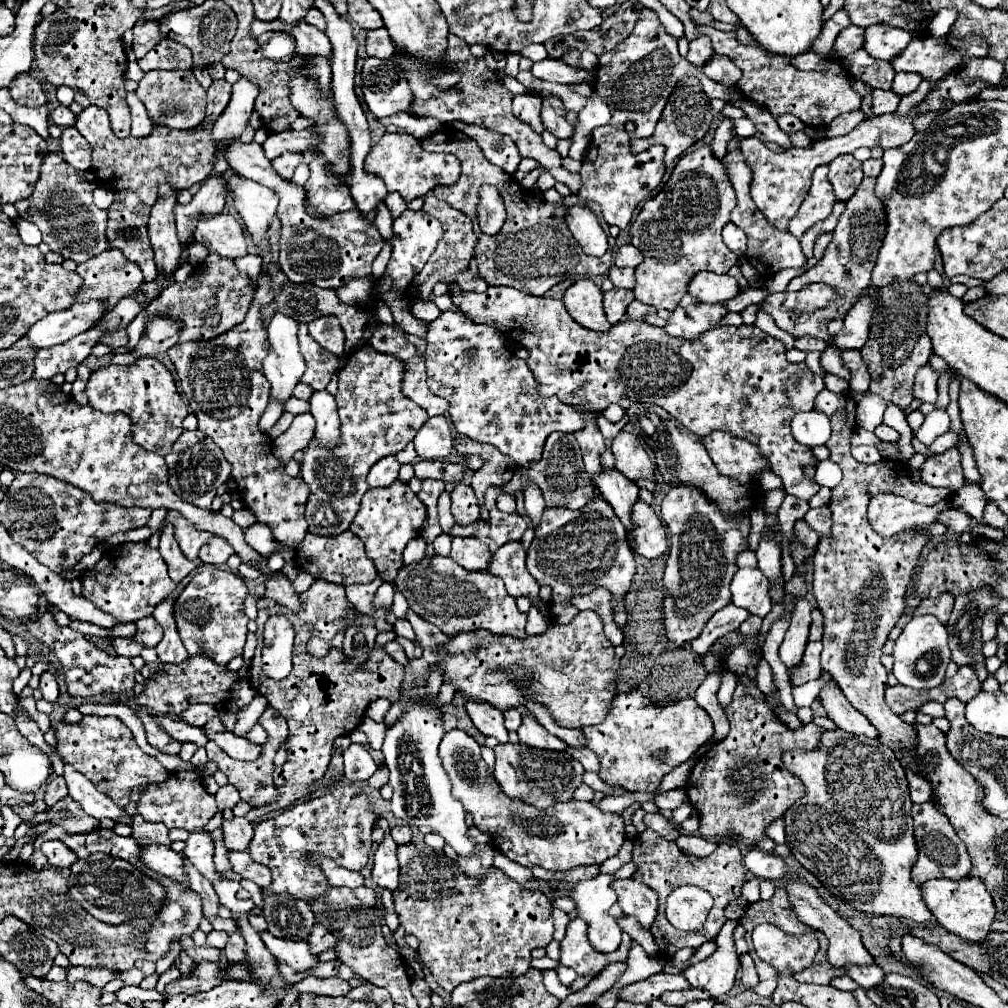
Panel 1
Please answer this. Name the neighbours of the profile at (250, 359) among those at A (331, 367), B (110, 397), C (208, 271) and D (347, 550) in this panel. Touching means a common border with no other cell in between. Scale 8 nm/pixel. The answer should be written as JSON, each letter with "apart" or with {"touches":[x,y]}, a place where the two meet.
{"A":"apart","B":{"touches":[186,402]},"C":{"touches":[229,329]},"D":{"touches":[301,541]}}

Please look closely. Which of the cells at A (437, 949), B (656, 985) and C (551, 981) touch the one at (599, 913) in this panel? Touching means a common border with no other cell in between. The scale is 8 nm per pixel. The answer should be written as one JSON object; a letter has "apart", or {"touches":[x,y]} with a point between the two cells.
{"A":{"touches":[529,890]},"B":"apart","C":"apart"}

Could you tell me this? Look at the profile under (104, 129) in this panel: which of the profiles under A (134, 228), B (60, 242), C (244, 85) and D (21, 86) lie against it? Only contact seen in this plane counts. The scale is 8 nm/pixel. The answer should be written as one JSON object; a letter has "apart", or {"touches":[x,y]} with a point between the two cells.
{"A":{"touches":[136,195]},"B":{"touches":[94,176]},"C":{"touches":[213,150]},"D":"apart"}

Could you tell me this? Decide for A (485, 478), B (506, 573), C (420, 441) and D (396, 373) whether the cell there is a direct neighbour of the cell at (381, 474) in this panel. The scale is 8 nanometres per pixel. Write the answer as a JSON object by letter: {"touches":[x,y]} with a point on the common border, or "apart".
{"A":"apart","B":"apart","C":"apart","D":{"touches":[373,465]}}

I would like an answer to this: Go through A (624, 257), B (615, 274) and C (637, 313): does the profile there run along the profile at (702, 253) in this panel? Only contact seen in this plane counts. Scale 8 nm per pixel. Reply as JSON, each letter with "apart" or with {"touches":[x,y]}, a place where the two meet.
{"A":{"touches":[640,253]},"B":{"touches":[635,278]},"C":{"touches":[646,303]}}

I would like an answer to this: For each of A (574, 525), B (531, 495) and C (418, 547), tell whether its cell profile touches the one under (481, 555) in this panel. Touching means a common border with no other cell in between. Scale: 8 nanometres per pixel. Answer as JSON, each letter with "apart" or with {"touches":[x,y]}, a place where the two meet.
{"A":"apart","B":"apart","C":"apart"}

